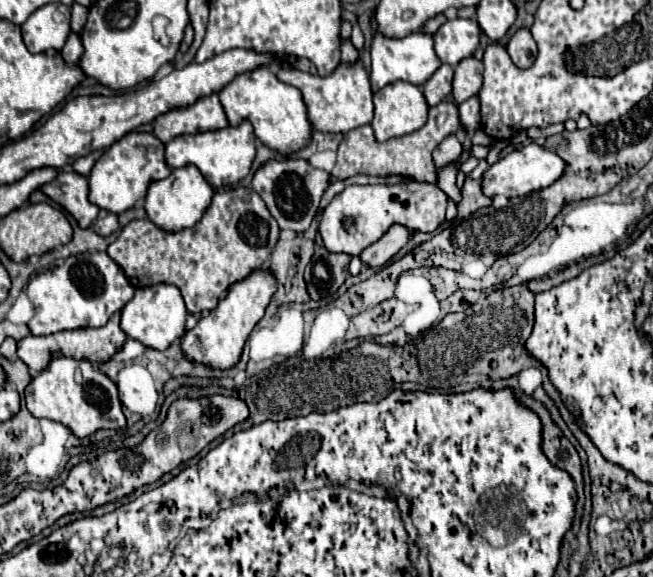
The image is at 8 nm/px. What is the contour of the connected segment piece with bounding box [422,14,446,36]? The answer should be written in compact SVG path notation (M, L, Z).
M438 14L438 16L430 18L430 20L426 20L426 24L422 26L422 32L432 36L432 34L434 34L434 32L436 32L436 30L438 30L438 28L444 24L444 22L446 22L446 16L444 16L444 14Z

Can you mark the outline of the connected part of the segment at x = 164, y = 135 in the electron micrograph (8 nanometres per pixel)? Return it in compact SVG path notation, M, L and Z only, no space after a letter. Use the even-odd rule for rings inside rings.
M218 94L200 98L196 104L184 110L170 110L162 114L154 122L154 136L168 144L172 138L182 134L198 134L210 130L222 130L228 126L224 108L220 104Z

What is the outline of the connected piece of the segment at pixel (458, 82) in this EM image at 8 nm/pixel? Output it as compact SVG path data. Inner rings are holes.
M474 56L464 58L454 68L452 96L454 96L456 104L466 102L468 98L472 98L472 96L476 96L480 92L480 88L482 88L482 72L484 72L484 66Z

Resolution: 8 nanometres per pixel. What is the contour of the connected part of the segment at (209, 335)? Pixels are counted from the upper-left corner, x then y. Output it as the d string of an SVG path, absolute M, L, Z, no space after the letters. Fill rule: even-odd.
M262 268L258 274L250 274L246 280L240 280L238 284L234 284L230 288L228 296L224 300L220 300L218 306L214 310L210 310L204 318L200 318L196 328L188 330L180 338L180 348L182 348L184 358L194 364L210 366L214 370L232 368L240 360L248 334L264 316L264 310L274 292L276 292L274 276L270 276L270 272L266 272L266 268Z

